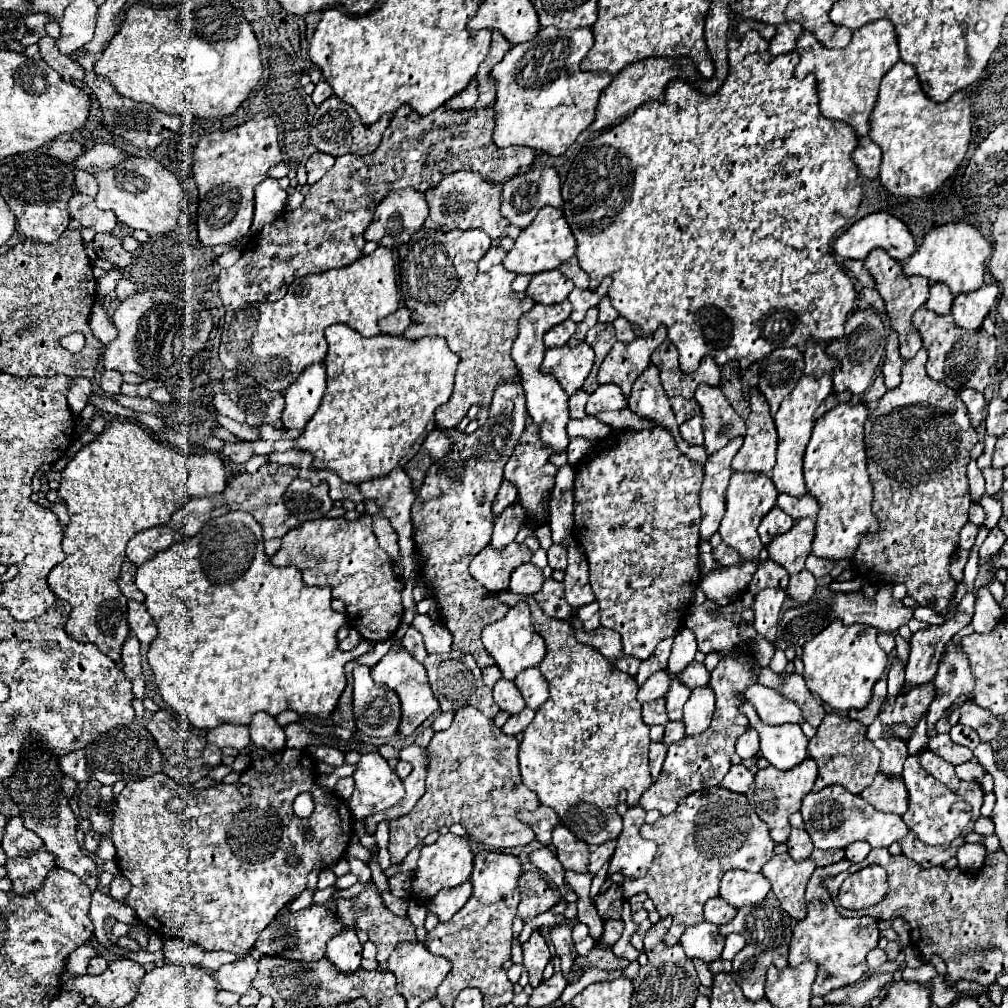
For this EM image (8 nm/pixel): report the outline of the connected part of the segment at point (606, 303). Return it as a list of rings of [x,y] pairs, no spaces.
[[[605,296],[601,302],[599,302],[599,322],[607,322],[607,324],[611,324],[613,320],[617,320],[619,318],[619,314],[615,312],[615,308],[611,306],[611,300]]]

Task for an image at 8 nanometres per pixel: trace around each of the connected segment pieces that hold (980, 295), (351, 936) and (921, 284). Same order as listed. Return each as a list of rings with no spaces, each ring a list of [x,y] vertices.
[[[985,284],[985,286],[981,286],[975,292],[959,294],[953,300],[951,314],[953,314],[955,322],[961,328],[973,328],[973,330],[977,330],[977,328],[981,328],[983,318],[993,308],[997,296],[999,296],[999,288],[995,284]]]
[[[343,930],[327,944],[327,960],[331,960],[343,972],[355,972],[361,966],[363,946],[355,930]]]
[[[875,250],[871,252],[871,256],[867,256],[867,260],[863,262],[865,268],[869,270],[869,274],[875,280],[875,288],[881,294],[881,298],[885,300],[885,312],[889,316],[889,322],[893,326],[893,330],[899,334],[899,352],[903,360],[911,360],[911,356],[915,356],[921,348],[921,340],[919,340],[919,332],[915,332],[915,326],[911,324],[911,316],[917,308],[921,308],[927,302],[929,296],[929,280],[927,278],[919,278],[919,276],[911,276],[905,278],[901,264],[897,260],[891,260],[891,256],[887,256],[887,252],[883,250]]]

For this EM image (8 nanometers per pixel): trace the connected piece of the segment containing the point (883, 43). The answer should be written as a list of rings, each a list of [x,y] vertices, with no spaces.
[[[875,20],[871,24],[865,24],[863,28],[853,32],[853,40],[849,42],[847,48],[841,50],[827,50],[817,44],[811,32],[803,32],[797,38],[795,50],[801,58],[795,68],[795,78],[805,78],[809,72],[817,76],[821,100],[819,106],[823,116],[849,124],[857,136],[867,136],[869,116],[877,102],[881,78],[889,72],[889,68],[895,62],[899,62],[897,36],[893,24],[889,20]]]

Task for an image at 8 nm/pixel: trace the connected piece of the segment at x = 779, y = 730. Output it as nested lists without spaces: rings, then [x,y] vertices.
[[[745,700],[741,704],[741,712],[749,718],[751,728],[757,730],[761,742],[761,756],[779,770],[789,770],[801,764],[807,758],[807,738],[801,732],[799,724],[781,724],[767,726],[757,716],[757,710]]]

